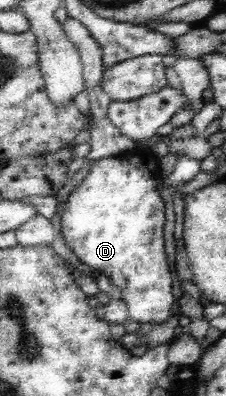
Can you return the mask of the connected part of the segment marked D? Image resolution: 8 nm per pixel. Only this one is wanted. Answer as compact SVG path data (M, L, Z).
M146 147L144 150L133 148L97 161L69 195L61 212L59 228L65 244L83 264L97 273L103 273L113 284L121 286L129 319L139 324L157 325L167 322L176 301L163 242L165 202L155 190L155 182L159 180L159 160L160 153L152 147Z

